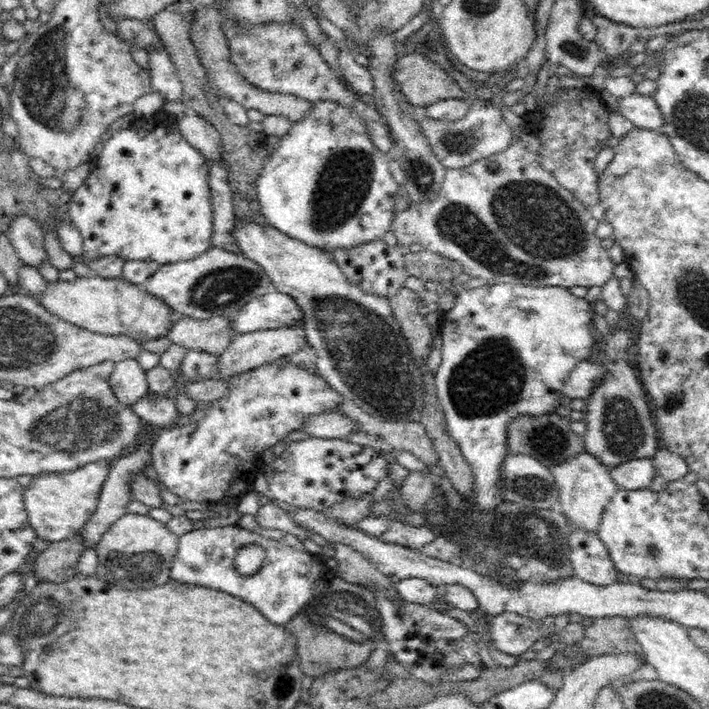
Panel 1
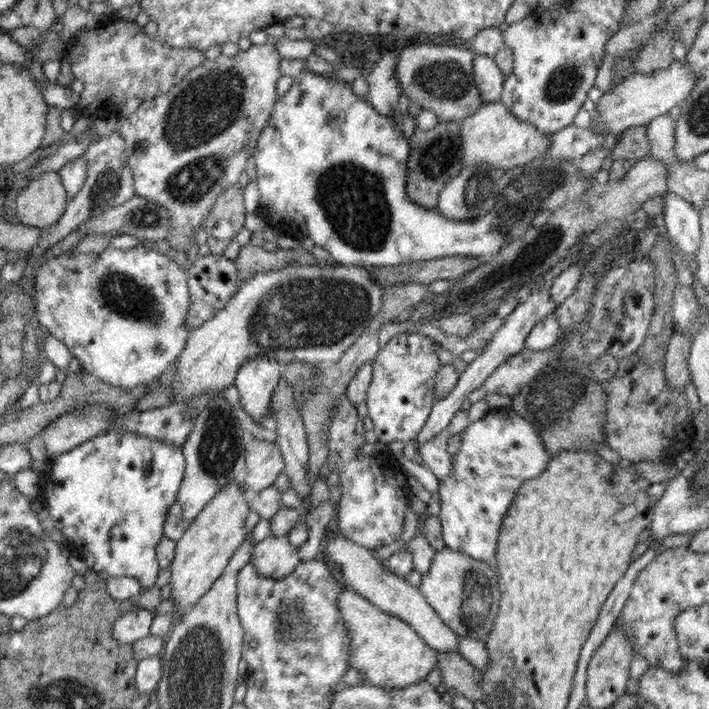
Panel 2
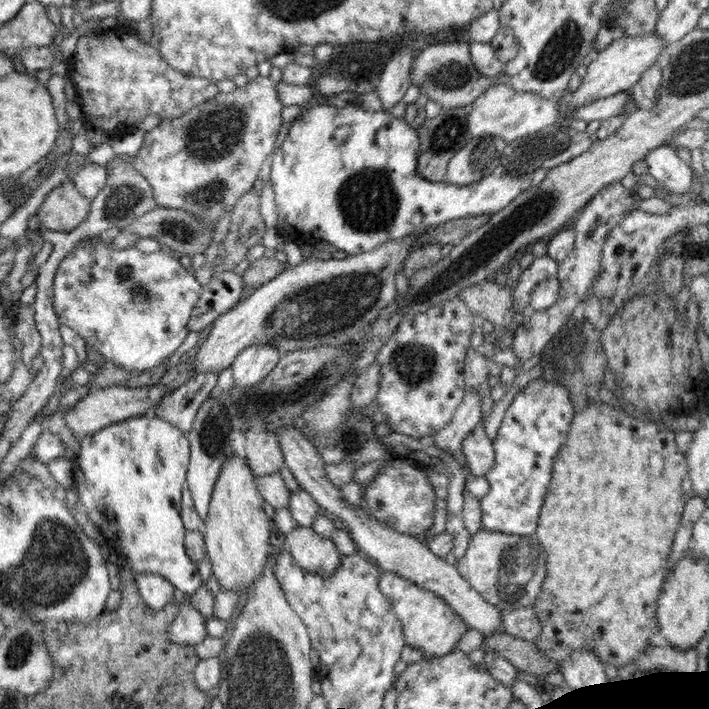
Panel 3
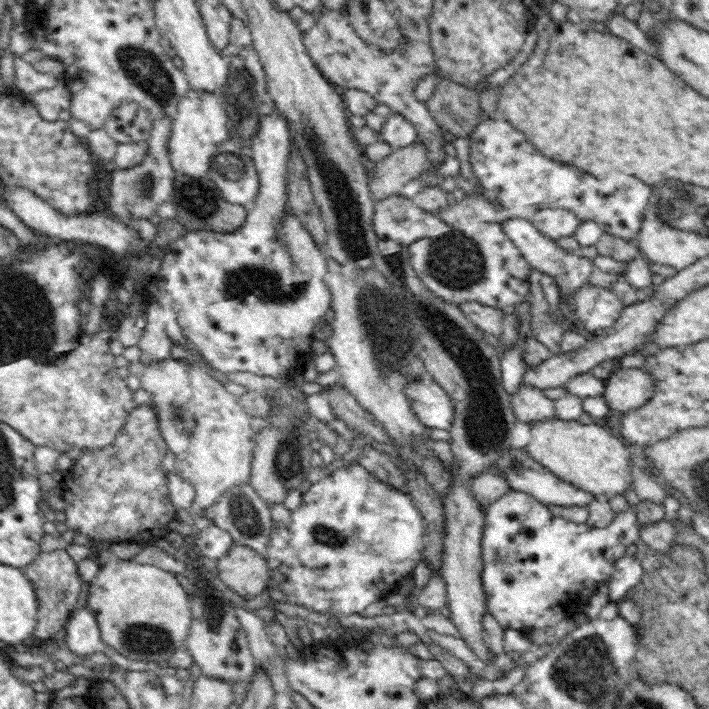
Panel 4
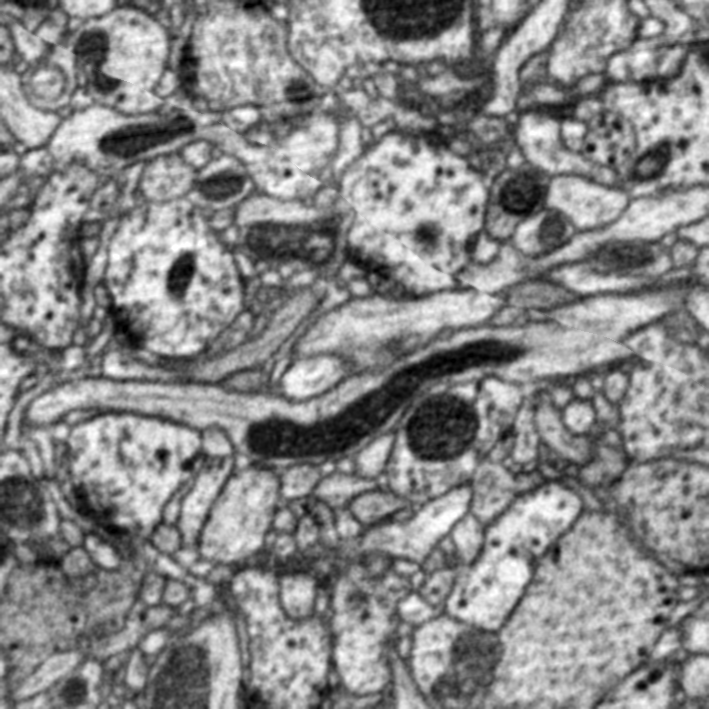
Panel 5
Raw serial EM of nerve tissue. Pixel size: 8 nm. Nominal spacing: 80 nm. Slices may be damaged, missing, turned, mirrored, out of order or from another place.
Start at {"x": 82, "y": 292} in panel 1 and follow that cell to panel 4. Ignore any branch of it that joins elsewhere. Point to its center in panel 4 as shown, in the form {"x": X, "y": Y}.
{"x": 587, "y": 454}

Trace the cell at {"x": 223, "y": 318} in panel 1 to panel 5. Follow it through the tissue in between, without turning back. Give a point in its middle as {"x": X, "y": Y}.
{"x": 299, "y": 481}

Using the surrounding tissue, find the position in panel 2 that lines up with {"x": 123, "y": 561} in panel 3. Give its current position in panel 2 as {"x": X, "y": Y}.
{"x": 88, "y": 563}

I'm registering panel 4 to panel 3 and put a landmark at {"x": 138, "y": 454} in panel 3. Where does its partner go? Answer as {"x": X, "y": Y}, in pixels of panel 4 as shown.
{"x": 515, "y": 554}

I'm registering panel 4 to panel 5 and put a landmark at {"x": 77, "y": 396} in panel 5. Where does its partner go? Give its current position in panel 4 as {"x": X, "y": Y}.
{"x": 470, "y": 628}

